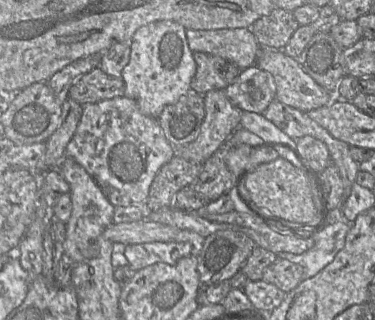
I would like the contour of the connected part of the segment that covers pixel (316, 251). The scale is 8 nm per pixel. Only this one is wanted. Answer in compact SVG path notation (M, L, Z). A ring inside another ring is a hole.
M336 218L321 230L313 233L314 246L302 254L276 253L278 258L287 259L304 268L304 280L317 275L330 264L344 247L351 224L343 218Z

